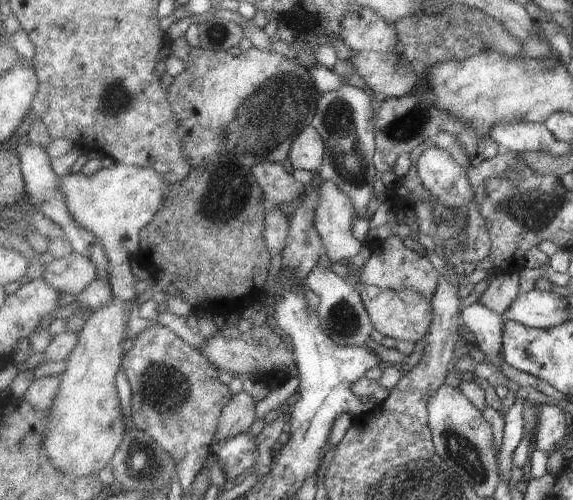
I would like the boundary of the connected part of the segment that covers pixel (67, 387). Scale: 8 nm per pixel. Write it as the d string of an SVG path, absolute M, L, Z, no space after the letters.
M114 296L112 302L89 315L79 330L79 342L69 355L66 369L57 375L62 379L62 385L51 408L52 421L42 448L50 456L51 462L66 475L89 479L97 475L100 470L105 470L110 466L112 458L115 458L130 429L127 427L127 416L123 412L123 402L117 390L117 376L124 366L126 357L123 340L125 340L125 326L129 320L127 311L131 311L134 305L127 306L124 302Z

